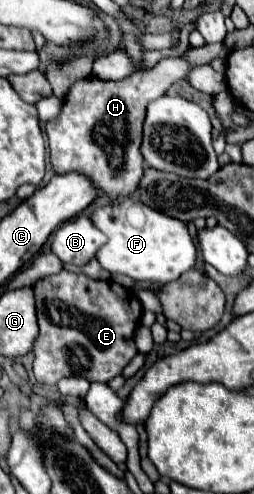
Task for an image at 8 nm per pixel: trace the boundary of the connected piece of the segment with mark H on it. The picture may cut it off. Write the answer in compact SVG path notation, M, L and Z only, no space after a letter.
M167 57L161 59L153 69L137 71L121 81L103 81L93 75L75 81L65 95L61 113L45 123L49 159L55 173L65 175L79 171L89 175L95 185L113 199L135 193L145 171L139 145L143 141L147 105L149 101L165 95L169 87L181 81L189 71L191 67L187 61Z

